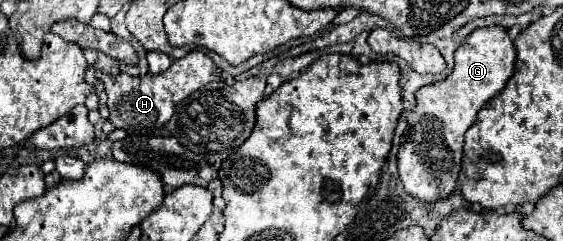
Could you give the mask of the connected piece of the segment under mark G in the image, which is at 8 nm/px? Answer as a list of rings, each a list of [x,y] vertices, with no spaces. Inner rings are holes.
[[[499,25],[481,27],[481,29],[475,29],[465,39],[465,43],[455,51],[455,67],[453,67],[451,75],[447,75],[439,83],[425,85],[415,93],[417,105],[407,117],[409,129],[405,131],[403,145],[397,153],[399,177],[409,195],[413,195],[421,201],[433,203],[437,199],[447,197],[449,193],[453,193],[457,189],[457,177],[461,171],[461,157],[463,157],[463,135],[473,125],[477,111],[489,101],[489,97],[497,95],[505,87],[505,83],[513,75],[513,69],[515,69],[515,45],[513,45],[511,37],[507,35],[507,29],[499,27]]]

